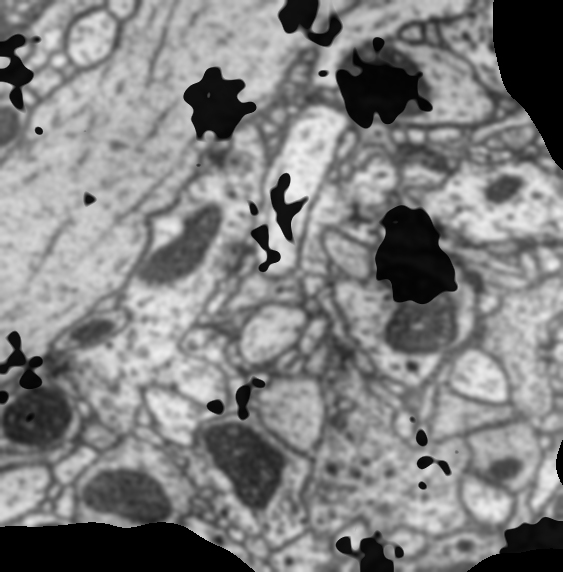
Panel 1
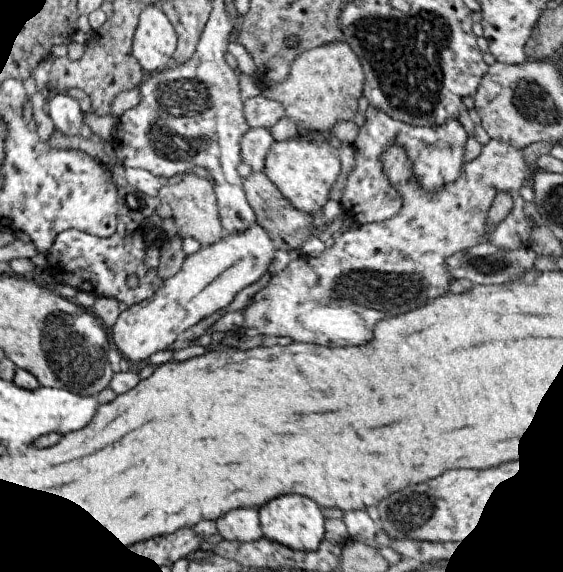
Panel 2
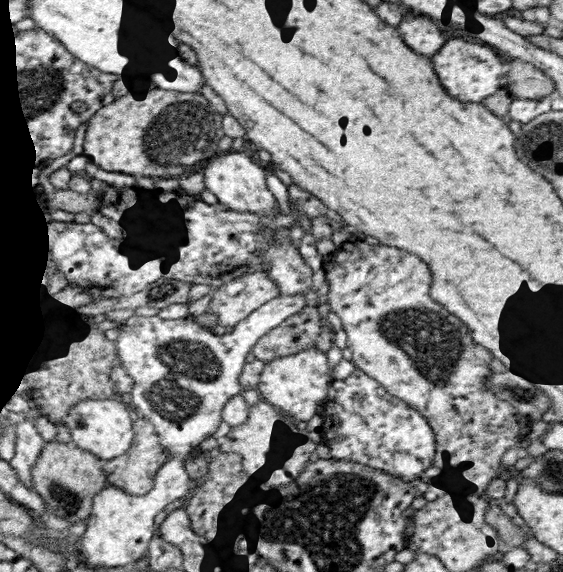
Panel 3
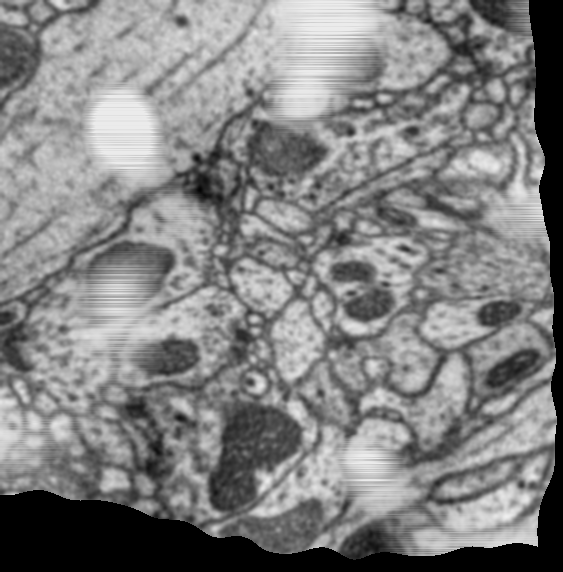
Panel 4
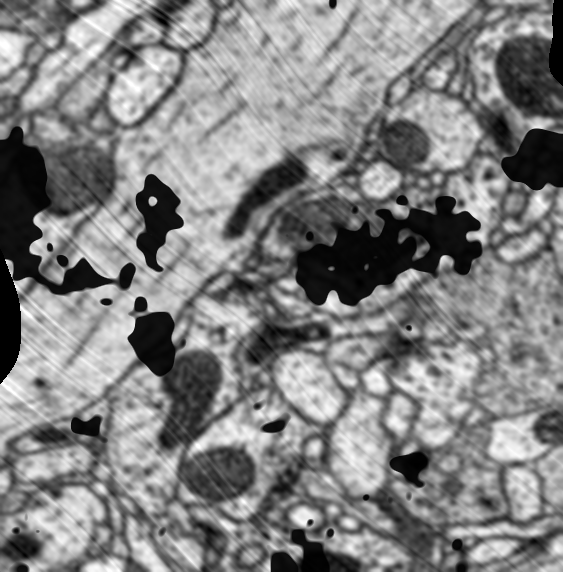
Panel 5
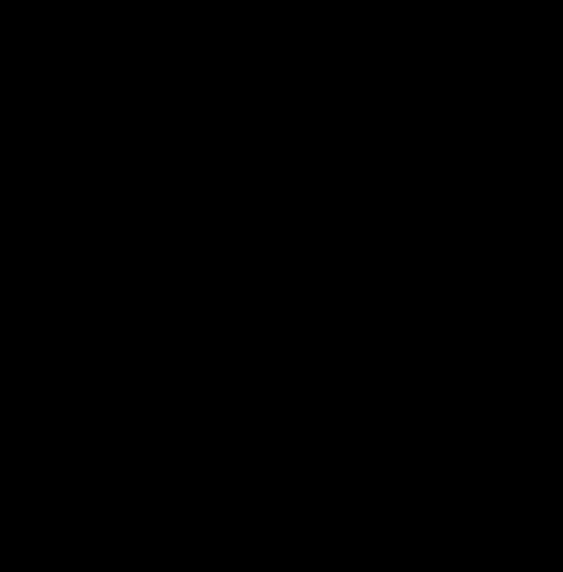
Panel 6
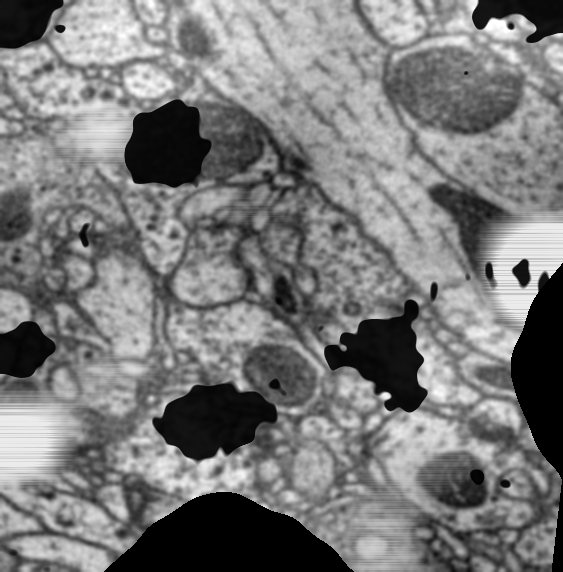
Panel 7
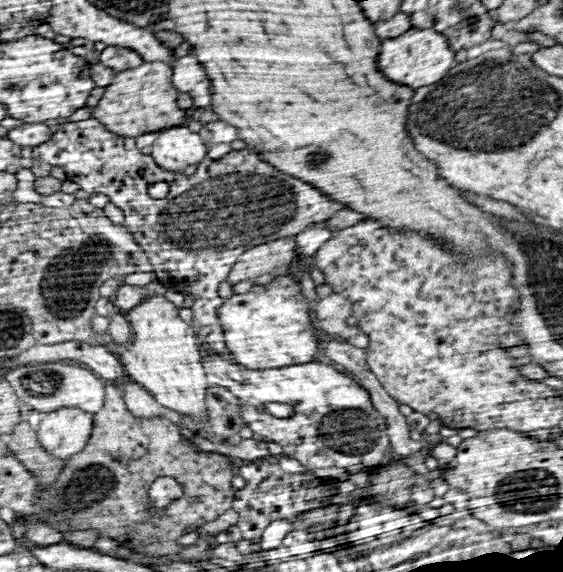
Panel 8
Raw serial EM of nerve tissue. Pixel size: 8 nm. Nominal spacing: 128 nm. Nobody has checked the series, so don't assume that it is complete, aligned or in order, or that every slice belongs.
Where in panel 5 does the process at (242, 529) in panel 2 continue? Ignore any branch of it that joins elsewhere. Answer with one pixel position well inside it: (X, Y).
(189, 26)

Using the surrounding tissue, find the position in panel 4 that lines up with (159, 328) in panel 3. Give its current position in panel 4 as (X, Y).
(383, 242)

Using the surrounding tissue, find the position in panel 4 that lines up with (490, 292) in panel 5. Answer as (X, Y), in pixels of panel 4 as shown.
(440, 195)

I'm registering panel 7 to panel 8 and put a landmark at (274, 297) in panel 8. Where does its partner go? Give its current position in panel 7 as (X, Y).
(231, 233)

